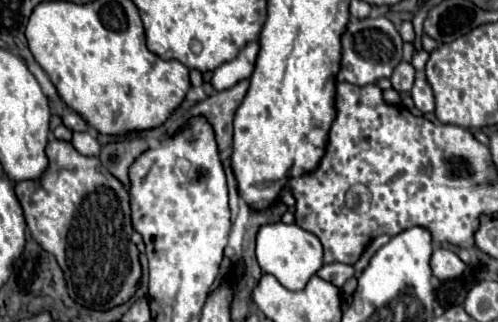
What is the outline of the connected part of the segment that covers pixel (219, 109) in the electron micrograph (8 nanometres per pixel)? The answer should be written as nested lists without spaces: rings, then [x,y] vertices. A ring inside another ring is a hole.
[[[241,81],[227,91],[213,93],[205,101],[197,103],[183,117],[183,123],[193,119],[195,115],[203,115],[215,131],[215,141],[217,141],[219,153],[227,151],[231,147],[231,141],[233,141],[233,115],[235,115],[235,109],[239,107],[239,103],[243,101],[247,87],[249,87],[249,81]]]

